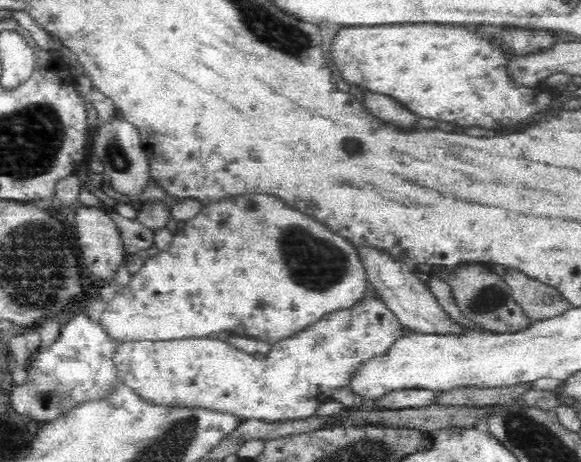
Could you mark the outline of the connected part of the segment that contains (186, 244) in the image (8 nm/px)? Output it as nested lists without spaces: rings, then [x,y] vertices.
[[[251,194],[210,204],[208,207],[203,207],[198,215],[183,223],[183,227],[178,229],[169,246],[152,257],[148,257],[140,270],[132,274],[131,280],[107,302],[107,307],[97,322],[99,327],[115,341],[115,344],[133,341],[215,337],[218,332],[227,330],[232,335],[255,338],[255,340],[261,340],[261,342],[267,342],[267,344],[273,346],[276,342],[281,342],[298,332],[304,331],[305,328],[315,324],[328,312],[335,312],[357,304],[357,300],[361,300],[365,296],[365,290],[367,290],[366,270],[360,259],[358,248],[351,244],[350,240],[339,236],[324,224],[313,220],[313,218],[305,216],[305,213],[291,210],[289,206],[275,196]]]

